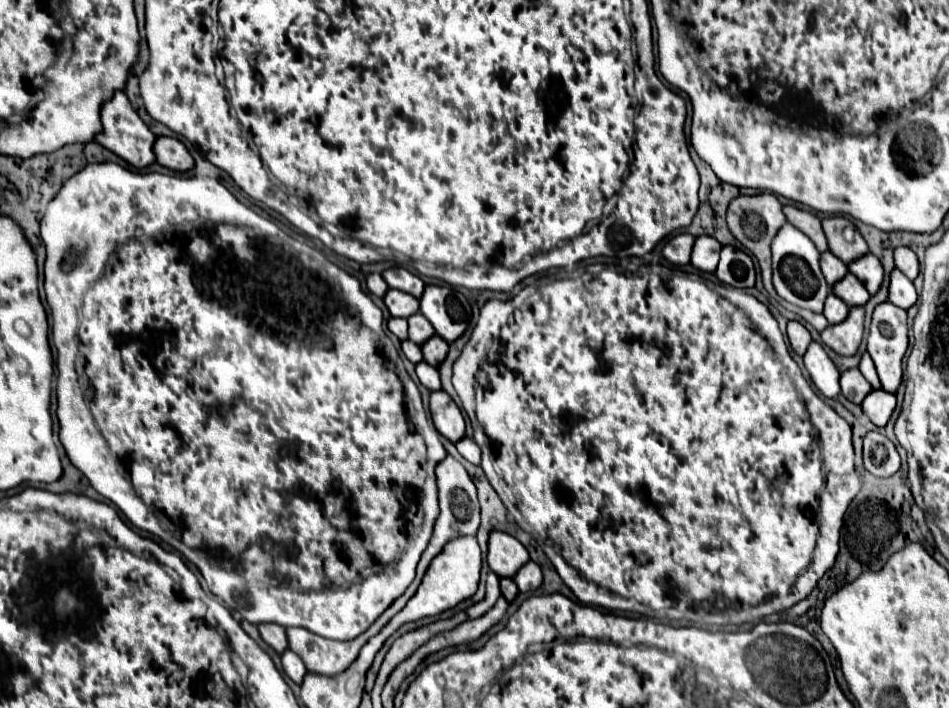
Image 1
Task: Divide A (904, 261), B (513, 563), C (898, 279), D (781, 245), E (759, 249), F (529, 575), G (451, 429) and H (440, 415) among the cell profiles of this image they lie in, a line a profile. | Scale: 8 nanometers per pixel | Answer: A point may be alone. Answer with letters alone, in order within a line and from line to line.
A
B
C
D
E
F
G H

